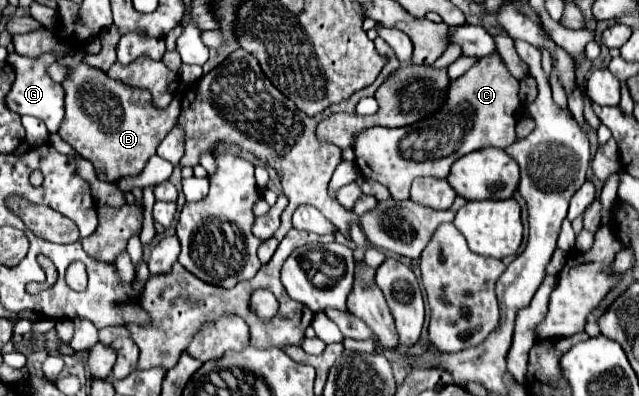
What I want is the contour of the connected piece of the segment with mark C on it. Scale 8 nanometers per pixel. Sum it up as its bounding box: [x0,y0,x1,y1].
[353,51,519,199]

